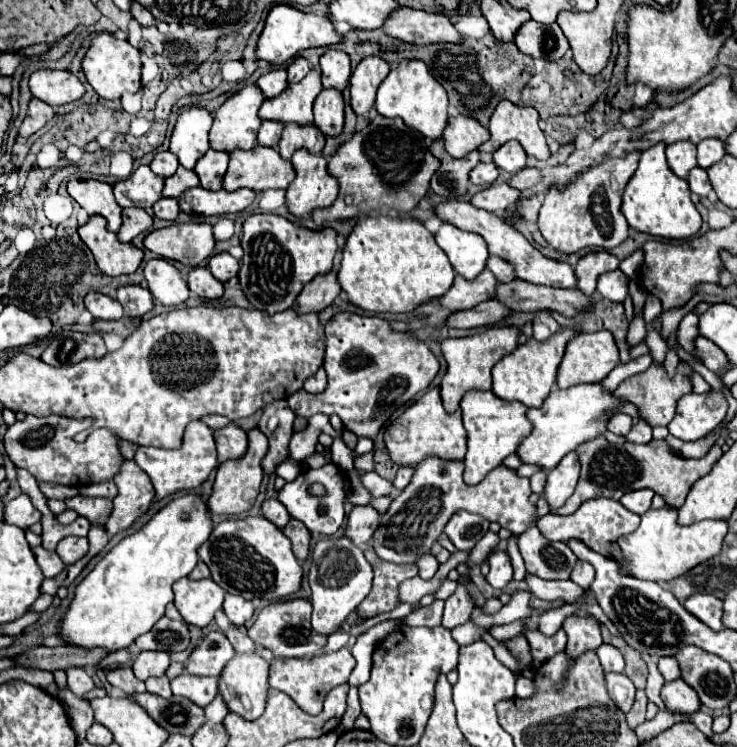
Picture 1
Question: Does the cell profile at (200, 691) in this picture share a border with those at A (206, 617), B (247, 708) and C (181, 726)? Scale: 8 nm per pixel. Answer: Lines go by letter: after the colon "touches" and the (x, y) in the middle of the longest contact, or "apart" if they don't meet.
A: apart
B: touches (217, 685)
C: touches (188, 700)

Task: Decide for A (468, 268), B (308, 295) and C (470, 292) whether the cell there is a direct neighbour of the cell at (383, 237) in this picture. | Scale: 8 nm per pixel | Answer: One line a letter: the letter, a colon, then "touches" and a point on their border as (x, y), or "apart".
A: touches (445, 253)
B: touches (339, 283)
C: touches (448, 289)

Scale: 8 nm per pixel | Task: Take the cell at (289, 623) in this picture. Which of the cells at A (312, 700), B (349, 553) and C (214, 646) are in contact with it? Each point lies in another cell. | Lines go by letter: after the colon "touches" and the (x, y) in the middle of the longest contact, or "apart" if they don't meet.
A: touches (297, 657)
B: touches (311, 622)
C: apart

